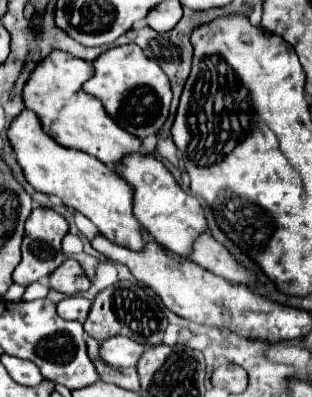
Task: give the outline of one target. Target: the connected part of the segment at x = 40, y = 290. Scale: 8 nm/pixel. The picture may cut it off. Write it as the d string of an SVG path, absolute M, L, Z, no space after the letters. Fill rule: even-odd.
M35 283L35 285L29 285L29 287L25 289L23 299L25 299L25 301L33 301L33 299L39 299L39 297L45 297L47 293L49 293L49 287L45 287L45 285L41 285L41 283Z

